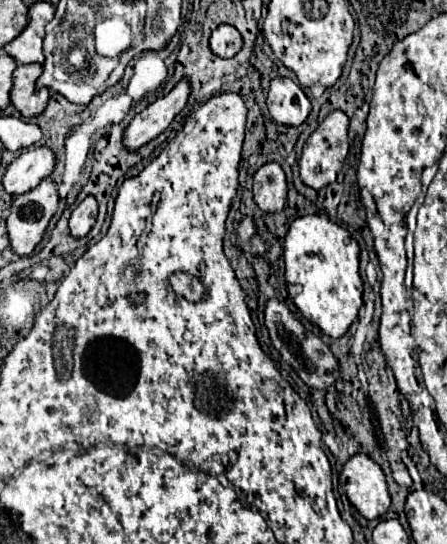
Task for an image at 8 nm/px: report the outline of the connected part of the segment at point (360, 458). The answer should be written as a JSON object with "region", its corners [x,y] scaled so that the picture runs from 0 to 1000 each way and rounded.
{"region":[[[790,836],[767,855],[763,869],[776,884],[772,899],[781,921],[817,954],[843,954],[870,936],[875,914],[866,903],[861,873],[826,836]]]}

